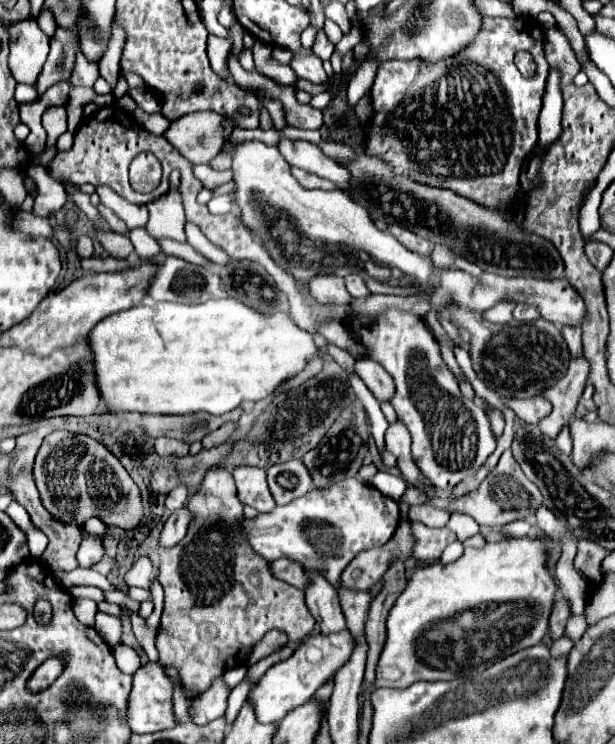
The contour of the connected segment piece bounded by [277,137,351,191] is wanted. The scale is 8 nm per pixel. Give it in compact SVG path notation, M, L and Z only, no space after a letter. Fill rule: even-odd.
M281 137L277 147L291 167L299 167L307 173L315 173L323 179L329 179L343 191L349 189L351 175L347 173L347 169L343 169L343 165L339 165L337 161L329 159L317 145L309 141L289 141L287 137Z

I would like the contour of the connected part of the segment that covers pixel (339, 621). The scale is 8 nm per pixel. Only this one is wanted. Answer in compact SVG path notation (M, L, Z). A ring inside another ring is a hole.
M305 569L309 583L305 589L309 613L321 625L321 633L337 633L345 629L343 609L339 605L339 597L335 595L335 587L315 573L315 569Z

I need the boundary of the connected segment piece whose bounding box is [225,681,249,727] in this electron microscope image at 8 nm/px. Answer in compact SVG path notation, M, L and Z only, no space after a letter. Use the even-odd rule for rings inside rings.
M243 681L241 685L237 685L237 687L231 691L229 707L227 707L227 711L225 711L225 721L227 721L229 727L233 725L233 721L235 721L237 713L239 713L239 709L241 709L241 705L245 703L247 695L249 695L249 683L247 683L247 681Z

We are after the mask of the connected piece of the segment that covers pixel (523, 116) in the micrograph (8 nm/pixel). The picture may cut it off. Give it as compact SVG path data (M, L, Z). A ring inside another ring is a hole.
M483 17L483 29L477 33L475 41L455 57L437 61L435 65L427 65L425 61L383 61L371 87L375 115L369 129L371 135L367 137L367 153L381 157L399 175L425 185L447 185L447 189L457 189L461 197L503 211L515 199L523 161L537 145L537 117L547 73L549 65L543 55L543 31L527 17ZM521 49L529 51L535 59L535 79L503 79L507 77L505 73L515 73L513 55ZM469 55L477 61L477 71L483 75L481 79L469 79ZM429 143L439 149L429 149Z

